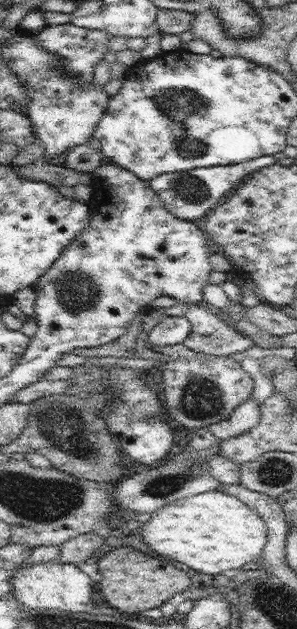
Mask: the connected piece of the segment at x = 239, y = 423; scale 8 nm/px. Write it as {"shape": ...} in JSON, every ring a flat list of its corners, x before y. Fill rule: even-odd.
{"shape":[[250,396,235,408,235,413,229,418,211,426,211,431,220,439,229,440,237,438,244,432,255,428,261,418,260,405]]}

